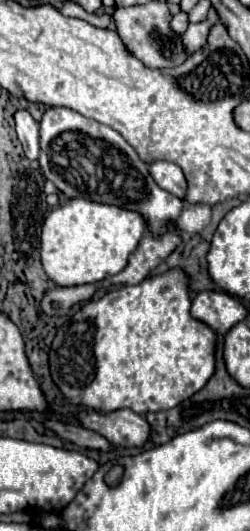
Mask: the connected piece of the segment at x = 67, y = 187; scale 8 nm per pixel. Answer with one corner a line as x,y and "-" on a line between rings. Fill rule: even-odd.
46,109
40,123
40,167
44,177
66,197
82,197
140,211
154,233
164,233
166,221
178,219
184,207
180,197
156,185
148,173
148,165
118,131
86,119
72,109

